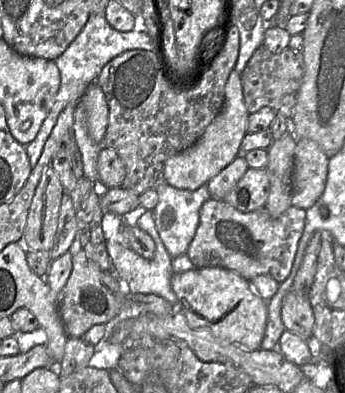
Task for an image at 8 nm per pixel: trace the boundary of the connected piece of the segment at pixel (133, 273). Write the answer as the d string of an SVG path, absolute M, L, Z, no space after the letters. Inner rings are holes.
M146 210L138 219L137 226L148 233L155 242L155 254L150 260L127 247L127 242L122 235L123 219L121 216L106 212L103 214L101 225L106 241L108 254L114 264L116 277L126 286L131 293L154 294L161 296L172 304L178 304L178 299L171 286L171 278L174 274L172 257L164 246L164 243L155 227L153 211Z

